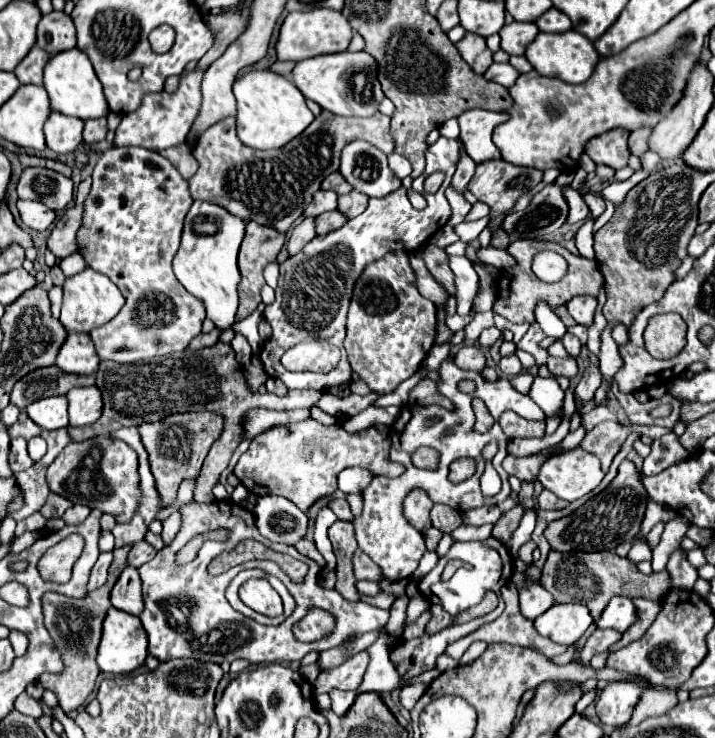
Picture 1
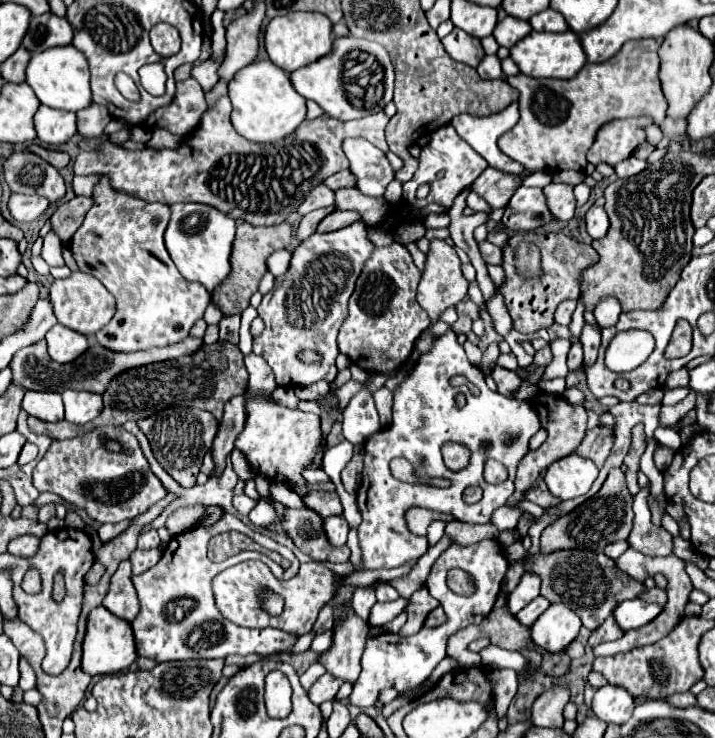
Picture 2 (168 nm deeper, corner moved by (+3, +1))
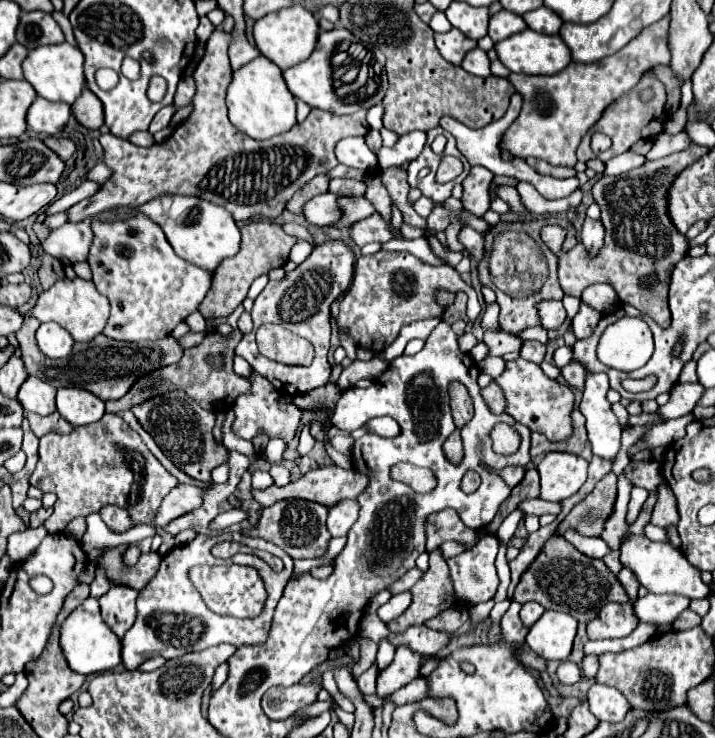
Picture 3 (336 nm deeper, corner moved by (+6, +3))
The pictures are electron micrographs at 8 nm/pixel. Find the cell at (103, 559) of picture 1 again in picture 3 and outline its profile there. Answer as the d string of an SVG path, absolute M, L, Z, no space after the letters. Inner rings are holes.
M96 572L96 580L90 584L90 596L100 598L100 596L104 596L108 592L108 588L110 588L110 584L108 584L104 572Z

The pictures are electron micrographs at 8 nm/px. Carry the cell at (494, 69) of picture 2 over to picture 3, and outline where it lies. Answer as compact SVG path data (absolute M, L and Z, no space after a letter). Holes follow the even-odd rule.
M478 46L464 56L464 60L462 60L460 66L466 72L474 74L474 76L484 76L484 78L490 76L490 60L488 60L486 52L482 48L478 48Z

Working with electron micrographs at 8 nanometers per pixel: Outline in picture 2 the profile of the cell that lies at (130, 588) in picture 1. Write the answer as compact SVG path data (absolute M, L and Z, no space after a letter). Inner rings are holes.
M125 560L119 564L117 572L111 576L109 592L103 600L103 606L119 618L133 620L139 614L139 598L131 584L131 562Z

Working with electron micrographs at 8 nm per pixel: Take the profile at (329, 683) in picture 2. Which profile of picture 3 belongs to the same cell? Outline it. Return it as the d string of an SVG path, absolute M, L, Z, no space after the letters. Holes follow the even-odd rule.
M296 684L290 688L274 686L264 694L262 710L270 720L286 720L296 710L312 704L320 690L320 684Z

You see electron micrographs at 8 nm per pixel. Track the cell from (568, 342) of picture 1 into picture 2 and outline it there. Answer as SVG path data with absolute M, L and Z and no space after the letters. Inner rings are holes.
M575 342L571 344L571 350L569 350L569 356L567 356L567 366L569 370L575 370L583 364L583 350L581 350L581 342Z

